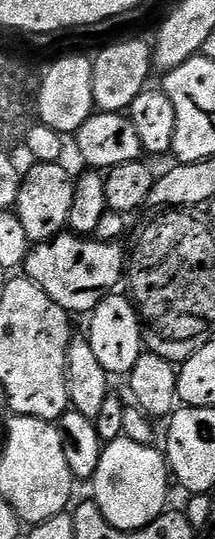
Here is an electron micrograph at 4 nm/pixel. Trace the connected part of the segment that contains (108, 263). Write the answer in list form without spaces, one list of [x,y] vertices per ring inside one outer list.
[[[65,231],[50,241],[33,244],[29,248],[28,258],[24,260],[22,269],[28,280],[42,287],[42,291],[46,291],[46,295],[50,295],[50,299],[54,299],[54,303],[58,303],[58,307],[65,309],[68,314],[85,313],[88,315],[102,303],[105,296],[117,288],[115,285],[119,283],[120,276],[123,273],[125,276],[126,253],[123,253],[120,247],[119,244],[110,241],[97,241],[84,235]]]

